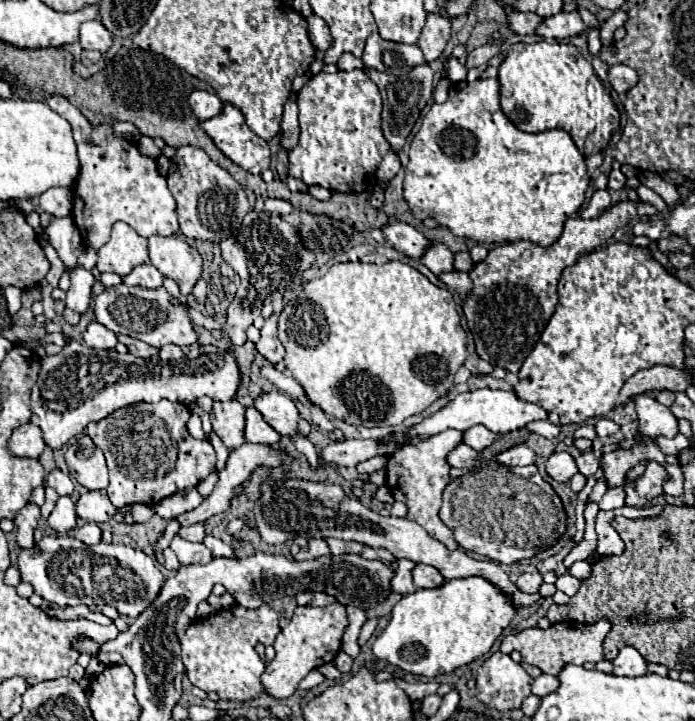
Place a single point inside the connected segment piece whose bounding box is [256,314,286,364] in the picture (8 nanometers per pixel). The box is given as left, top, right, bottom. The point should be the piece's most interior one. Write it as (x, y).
(269, 346)

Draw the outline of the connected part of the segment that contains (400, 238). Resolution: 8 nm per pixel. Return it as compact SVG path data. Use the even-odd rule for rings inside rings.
M392 220L382 228L386 240L402 254L410 256L410 258L420 258L424 254L424 248L428 248L428 240L414 230L410 224L400 222L400 220Z

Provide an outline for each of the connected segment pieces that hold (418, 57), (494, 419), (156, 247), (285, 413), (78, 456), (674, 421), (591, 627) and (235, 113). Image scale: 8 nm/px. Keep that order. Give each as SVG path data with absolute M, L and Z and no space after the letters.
M378 32L370 34L366 40L366 48L362 54L364 66L370 70L402 76L408 74L410 68L416 64L424 64L424 56L418 46L408 46L408 44L398 44L398 42L388 42L380 38Z
M484 388L484 390L470 390L470 392L464 392L464 394L458 394L454 402L450 402L446 408L438 410L436 414L432 414L430 418L422 420L420 424L412 426L408 436L408 444L416 444L432 434L438 434L438 432L444 432L448 428L454 428L454 430L468 430L470 426L474 424L484 424L488 430L492 430L494 434L508 434L512 430L518 430L522 426L526 426L528 422L534 422L534 420L546 420L548 418L548 412L540 406L540 404L532 404L532 402L524 402L520 400L514 392L504 392L504 390L490 390L490 388Z
M150 236L150 262L168 278L176 280L182 296L188 296L202 274L202 256L180 236Z
M262 392L252 404L280 436L298 434L298 408L284 392Z
M86 434L74 438L66 446L64 456L70 468L70 476L76 478L78 484L82 484L88 490L108 488L108 468L104 454Z
M636 394L634 406L638 412L638 432L646 436L666 436L674 438L678 434L678 418L660 404L654 396L648 394Z
M608 618L598 620L596 624L580 624L580 622L560 622L552 624L548 630L542 628L528 628L522 630L520 634L508 634L504 636L500 644L502 654L512 654L518 650L522 654L522 662L538 666L544 674L556 676L564 664L586 664L586 662L600 662L604 660L604 650L602 642L606 634L610 632L612 622Z
M224 102L224 108L218 116L210 118L210 120L204 120L202 122L202 128L204 132L214 140L214 144L238 166L242 166L244 170L252 172L252 174L261 174L266 169L270 168L271 164L271 150L268 146L268 142L260 136L256 136L248 124L246 124L246 118L244 114L230 102Z

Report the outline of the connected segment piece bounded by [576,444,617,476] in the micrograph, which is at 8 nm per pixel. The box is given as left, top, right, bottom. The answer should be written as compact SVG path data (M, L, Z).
M609 444L603 446L599 450L590 450L590 452L582 452L578 458L576 458L576 464L578 464L578 470L584 474L584 476L594 476L596 470L598 470L598 460L604 453L612 452L616 450L617 444Z

